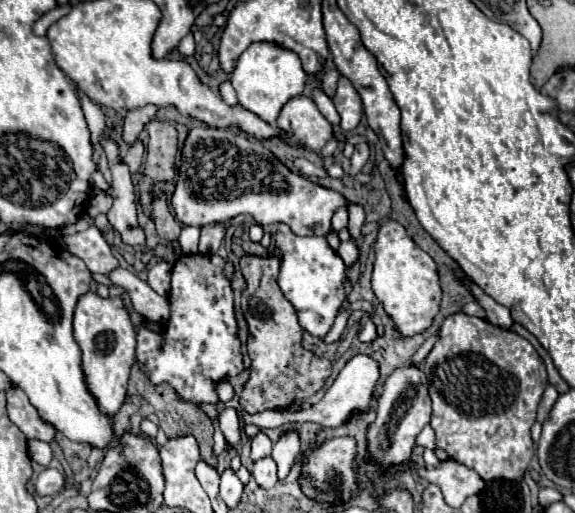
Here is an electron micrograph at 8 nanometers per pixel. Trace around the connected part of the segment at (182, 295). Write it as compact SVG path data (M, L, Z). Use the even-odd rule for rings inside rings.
M180 256L172 268L168 322L158 334L150 332L146 326L138 328L136 358L150 382L168 382L180 394L180 398L190 402L216 404L216 384L240 374L244 368L232 304L234 296L230 282L222 276L222 266L224 258L220 256Z

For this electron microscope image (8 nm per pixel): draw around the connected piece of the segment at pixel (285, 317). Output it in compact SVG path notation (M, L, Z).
M278 254L274 256L242 256L240 258L240 270L248 282L244 294L242 294L242 312L246 312L246 322L250 330L248 340L248 352L250 352L250 374L247 383L243 386L240 396L242 408L248 412L262 412L266 408L286 408L294 402L294 398L310 398L330 376L330 362L320 360L316 354L302 348L302 326L298 322L296 310L292 302L282 294L278 286L278 272L280 272L282 258Z

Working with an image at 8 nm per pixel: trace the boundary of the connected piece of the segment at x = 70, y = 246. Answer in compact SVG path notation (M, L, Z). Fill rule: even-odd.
M90 226L88 230L76 232L72 236L64 236L62 240L66 250L80 256L92 274L108 276L118 266L110 244L104 240L102 232L96 226Z

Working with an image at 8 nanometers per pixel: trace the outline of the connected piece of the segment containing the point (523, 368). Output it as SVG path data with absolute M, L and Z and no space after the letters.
M456 312L444 318L438 340L420 370L428 374L428 394L432 400L430 426L436 432L436 448L446 450L452 460L476 470L486 482L520 482L534 456L530 428L536 422L536 408L548 384L546 366L534 346L514 330L504 330L488 320Z

